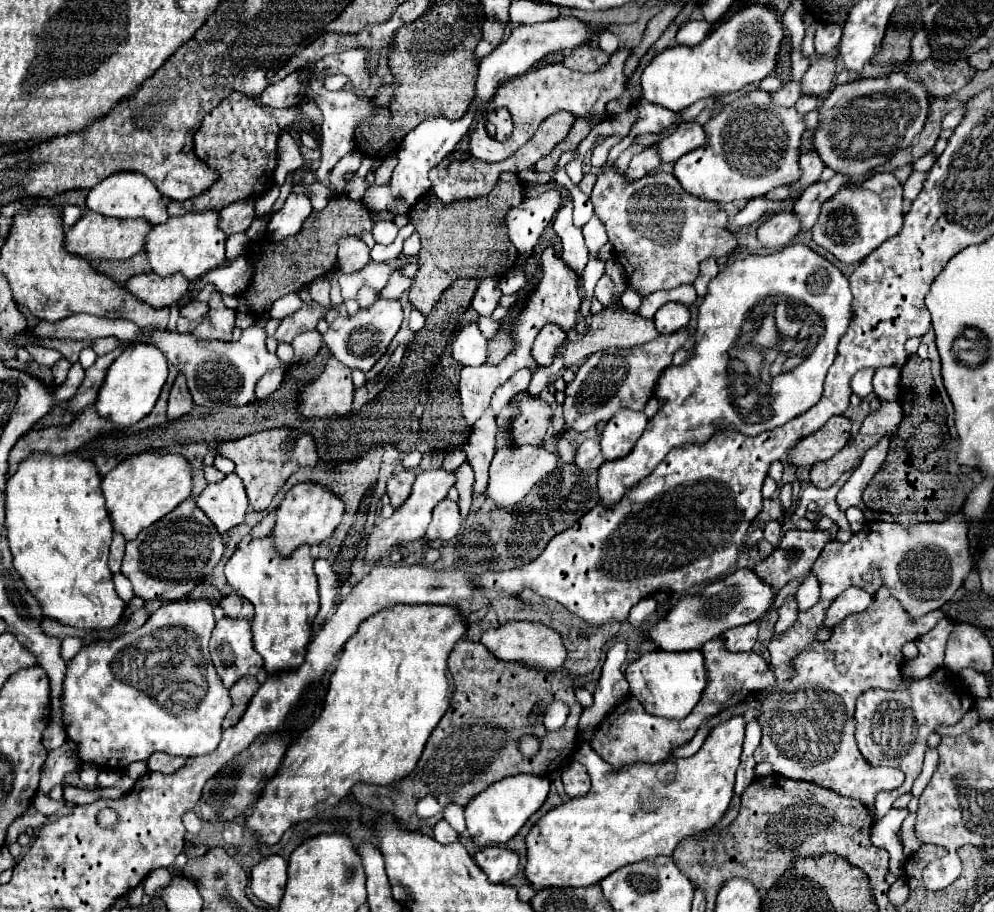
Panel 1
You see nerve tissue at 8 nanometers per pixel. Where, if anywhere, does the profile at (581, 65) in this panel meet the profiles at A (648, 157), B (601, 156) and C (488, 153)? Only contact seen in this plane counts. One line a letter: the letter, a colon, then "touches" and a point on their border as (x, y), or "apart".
A: apart
B: apart
C: touches (585, 72)

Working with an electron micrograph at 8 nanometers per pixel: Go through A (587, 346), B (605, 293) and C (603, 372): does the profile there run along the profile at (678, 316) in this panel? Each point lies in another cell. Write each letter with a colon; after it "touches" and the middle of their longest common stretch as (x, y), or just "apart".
A: touches (655, 326)
B: apart
C: touches (674, 331)

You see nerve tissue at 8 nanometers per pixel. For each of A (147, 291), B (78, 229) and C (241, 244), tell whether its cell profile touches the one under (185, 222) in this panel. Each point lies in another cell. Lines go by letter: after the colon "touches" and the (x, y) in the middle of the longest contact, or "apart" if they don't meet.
A: touches (172, 274)
B: touches (145, 238)
C: touches (225, 248)

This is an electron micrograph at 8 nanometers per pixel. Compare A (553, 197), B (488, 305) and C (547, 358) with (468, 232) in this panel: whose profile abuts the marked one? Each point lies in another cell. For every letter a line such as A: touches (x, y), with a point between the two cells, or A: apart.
A: touches (506, 229)
B: touches (490, 278)
C: apart

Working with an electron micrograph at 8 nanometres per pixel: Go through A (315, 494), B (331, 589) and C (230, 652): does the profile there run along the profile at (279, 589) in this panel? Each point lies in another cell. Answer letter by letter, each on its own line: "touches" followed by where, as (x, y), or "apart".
A: touches (279, 552)
B: touches (317, 593)
C: touches (254, 647)

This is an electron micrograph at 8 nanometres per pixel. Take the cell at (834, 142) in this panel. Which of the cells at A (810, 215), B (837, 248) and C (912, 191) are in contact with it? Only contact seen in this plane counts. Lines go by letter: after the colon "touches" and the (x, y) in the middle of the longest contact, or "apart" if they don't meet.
A: touches (845, 173)
B: touches (860, 179)
C: apart

